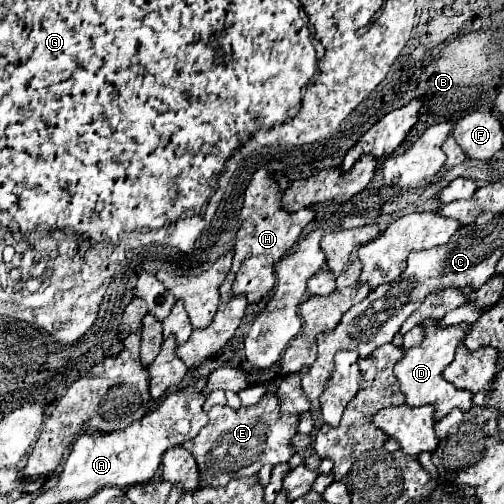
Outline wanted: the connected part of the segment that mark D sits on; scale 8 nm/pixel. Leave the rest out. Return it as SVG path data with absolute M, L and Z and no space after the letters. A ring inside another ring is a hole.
M466 323L452 325L452 327L428 327L426 339L422 341L422 345L404 351L402 361L396 365L396 377L400 381L400 391L406 397L406 405L418 407L418 405L430 403L430 405L434 405L436 419L442 419L452 409L468 411L472 407L472 393L458 391L452 383L444 381L444 377L442 377L442 371L446 369L446 365L452 363L454 351L458 345L462 345L466 333L468 333Z

